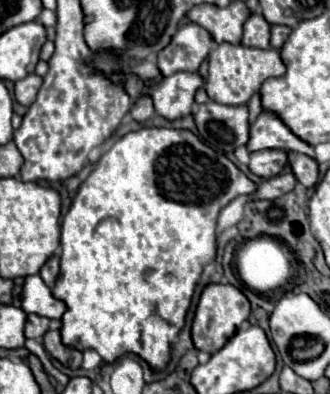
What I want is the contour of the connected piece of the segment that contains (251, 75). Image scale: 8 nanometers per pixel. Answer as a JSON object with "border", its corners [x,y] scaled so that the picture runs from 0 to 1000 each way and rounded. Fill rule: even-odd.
{"border":[[[673,107],[636,132],[636,183],[624,203],[624,239],[636,254],[661,264],[721,269],[745,264],[794,218],[800,203],[824,193],[855,193],[867,183],[861,157],[836,127],[788,127],[788,122],[745,122],[733,112],[691,112]]]}

